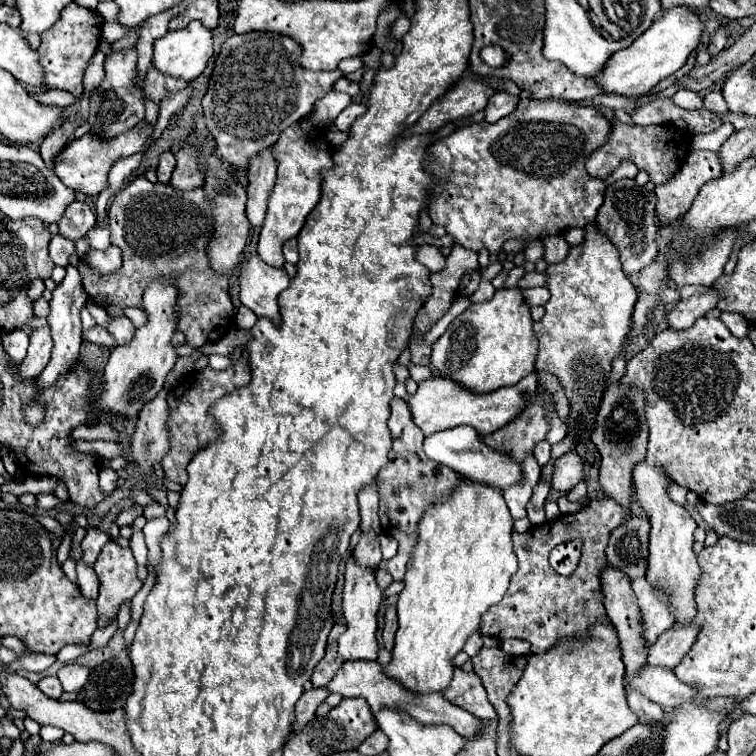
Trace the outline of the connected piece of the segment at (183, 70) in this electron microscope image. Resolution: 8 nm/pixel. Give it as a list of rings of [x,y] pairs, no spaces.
[[[191,22],[189,26],[185,26],[181,30],[175,30],[175,32],[167,32],[163,38],[157,38],[153,42],[153,62],[151,64],[161,74],[191,82],[205,70],[207,60],[211,58],[211,54],[213,54],[213,36],[211,36],[211,32],[205,30],[201,22]]]

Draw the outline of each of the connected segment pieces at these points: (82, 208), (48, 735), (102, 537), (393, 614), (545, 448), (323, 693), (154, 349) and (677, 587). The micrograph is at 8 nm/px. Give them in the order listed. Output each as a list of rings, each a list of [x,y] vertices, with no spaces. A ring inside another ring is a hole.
[[[73,202],[67,206],[63,218],[59,220],[59,234],[69,238],[69,240],[77,240],[81,236],[85,236],[97,222],[95,212],[91,210],[91,206],[87,202]]]
[[[43,726],[41,728],[41,738],[43,738],[43,742],[61,742],[61,738],[63,738],[63,730],[61,728],[55,728],[55,726]]]
[[[87,526],[85,528],[85,538],[81,542],[81,548],[83,548],[83,562],[87,562],[89,566],[93,566],[93,562],[97,560],[103,544],[109,540],[109,534],[107,532],[101,532],[93,526]]]
[[[387,606],[387,612],[385,612],[385,628],[383,628],[383,646],[387,650],[393,648],[395,632],[397,632],[397,610],[395,610],[395,606]]]
[[[543,440],[543,442],[539,442],[537,446],[535,446],[535,450],[533,450],[533,456],[537,458],[537,462],[539,462],[539,466],[543,468],[549,460],[551,460],[551,444],[547,442],[547,440]]]
[[[313,688],[309,692],[303,692],[303,696],[295,704],[295,722],[291,724],[291,734],[289,736],[301,732],[305,728],[305,724],[315,718],[315,710],[327,698],[327,694],[329,692],[325,688]]]
[[[155,280],[151,286],[147,286],[143,294],[143,306],[147,312],[147,324],[139,328],[133,336],[133,342],[129,346],[117,346],[111,350],[111,356],[103,370],[101,390],[99,398],[95,400],[95,408],[103,412],[121,414],[125,418],[135,418],[139,410],[155,398],[155,394],[163,388],[165,376],[175,366],[177,354],[171,346],[171,336],[175,332],[175,300],[179,292],[173,286],[173,282],[167,280]]]
[[[639,462],[639,466],[633,470],[633,484],[635,484],[637,500],[641,502],[651,522],[651,542],[649,542],[645,578],[657,592],[663,592],[667,596],[667,604],[675,614],[675,626],[683,626],[691,622],[697,614],[695,586],[697,586],[701,568],[697,564],[695,552],[691,550],[693,530],[697,528],[697,524],[683,506],[675,504],[667,496],[667,486],[671,484],[671,478],[667,478],[667,474],[663,474],[659,468]]]

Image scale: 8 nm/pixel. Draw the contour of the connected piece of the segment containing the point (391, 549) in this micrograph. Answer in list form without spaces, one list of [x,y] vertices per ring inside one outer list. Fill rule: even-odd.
[[[381,534],[379,540],[381,540],[383,558],[393,558],[393,554],[397,554],[397,542],[391,536],[387,536],[387,534]]]

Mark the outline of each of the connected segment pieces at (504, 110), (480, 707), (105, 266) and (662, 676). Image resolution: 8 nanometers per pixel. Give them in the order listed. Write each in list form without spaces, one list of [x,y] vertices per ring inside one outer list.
[[[495,92],[489,102],[487,102],[487,108],[485,108],[485,122],[493,124],[497,122],[499,118],[511,114],[517,106],[517,96],[511,96],[511,94],[505,94],[505,92]]]
[[[457,668],[453,682],[451,682],[449,690],[443,692],[443,696],[451,704],[471,712],[473,716],[477,716],[481,720],[497,720],[497,714],[487,700],[487,692],[481,684],[481,678],[475,676],[473,672],[467,674],[461,668]]]
[[[109,246],[107,250],[91,250],[85,256],[81,256],[81,260],[87,262],[87,266],[91,266],[95,272],[109,274],[121,264],[121,254],[117,246]]]
[[[649,664],[635,676],[635,688],[661,708],[677,708],[697,698],[695,688],[681,682],[673,670],[653,668]]]

